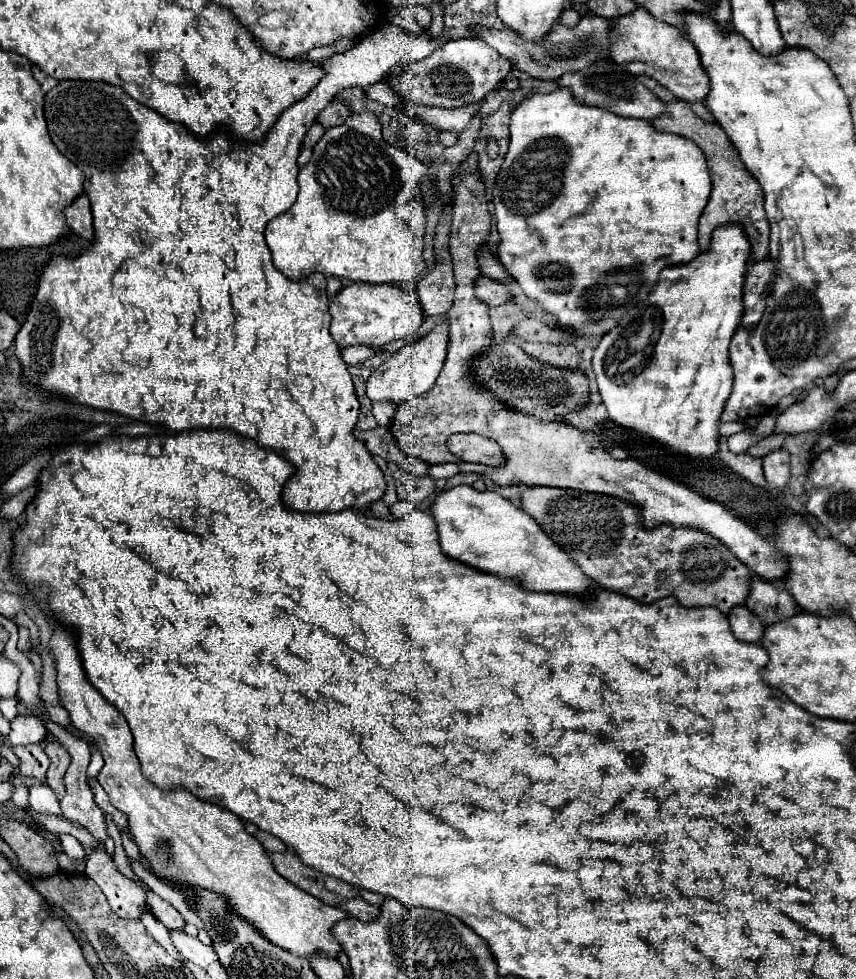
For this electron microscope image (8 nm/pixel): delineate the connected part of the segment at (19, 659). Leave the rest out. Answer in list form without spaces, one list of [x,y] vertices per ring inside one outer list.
[[[11,635],[3,655],[11,661],[15,661],[15,665],[19,665],[21,669],[21,677],[19,677],[19,699],[25,703],[25,707],[29,711],[35,711],[41,715],[43,711],[43,699],[39,695],[39,685],[37,685],[37,671],[33,667],[33,663],[17,651],[17,637]]]

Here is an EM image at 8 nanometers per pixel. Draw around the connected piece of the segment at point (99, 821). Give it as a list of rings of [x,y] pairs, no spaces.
[[[41,715],[41,721],[43,721],[43,725],[49,729],[49,733],[51,733],[51,735],[69,751],[69,755],[71,755],[71,765],[69,765],[69,769],[67,769],[67,773],[65,773],[67,795],[61,799],[61,811],[63,811],[65,819],[77,821],[77,823],[85,825],[93,837],[97,837],[99,841],[105,841],[105,837],[107,837],[105,815],[103,815],[103,811],[95,805],[93,793],[91,793],[89,783],[87,783],[87,765],[89,765],[89,747],[87,747],[87,743],[85,743],[83,739],[71,735],[63,725],[51,721],[51,719],[47,719],[47,717],[43,717],[43,715]]]

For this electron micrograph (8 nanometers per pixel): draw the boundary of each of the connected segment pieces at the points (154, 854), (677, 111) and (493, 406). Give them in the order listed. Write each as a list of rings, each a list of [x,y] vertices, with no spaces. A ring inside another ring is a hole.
[[[49,621],[49,625],[53,629],[51,649],[57,659],[61,705],[69,711],[73,725],[89,735],[103,755],[105,765],[97,781],[107,791],[113,807],[127,815],[135,843],[141,857],[149,861],[151,873],[187,887],[197,885],[223,893],[229,897],[237,915],[253,923],[273,945],[287,949],[297,957],[309,957],[315,949],[335,957],[341,947],[333,939],[331,927],[339,919],[345,919],[347,913],[339,907],[327,907],[283,879],[273,869],[261,843],[245,831],[241,819],[231,811],[201,801],[183,789],[165,793],[147,781],[141,775],[141,765],[131,745],[127,721],[85,677],[71,633],[59,625],[55,627],[53,621]]]
[[[675,99],[675,101],[663,101],[663,105],[667,107],[663,115],[659,115],[657,119],[651,119],[649,123],[663,133],[675,133],[681,137],[687,137],[691,141],[695,141],[695,145],[705,153],[707,165],[709,165],[709,173],[711,173],[711,181],[713,181],[713,191],[709,197],[707,207],[701,213],[699,219],[699,245],[701,251],[709,249],[709,237],[711,237],[711,229],[725,225],[727,221],[739,221],[749,239],[751,239],[751,261],[759,261],[767,255],[767,245],[769,245],[769,223],[765,217],[765,209],[763,209],[763,189],[757,183],[757,179],[743,167],[737,149],[733,147],[733,143],[725,137],[725,131],[715,125],[709,123],[701,117],[697,117],[691,111],[691,105],[687,101]]]
[[[457,169],[451,177],[451,183],[455,185],[455,211],[449,253],[453,257],[457,289],[455,303],[447,313],[451,321],[449,355],[443,373],[439,375],[433,389],[411,401],[399,403],[389,425],[389,431],[395,437],[399,448],[409,457],[421,459],[429,465],[445,461],[457,463],[461,471],[485,475],[495,485],[547,485],[621,497],[641,507],[645,529],[651,529],[659,523],[671,523],[673,527],[705,529],[713,537],[723,541],[733,551],[733,555],[739,561],[743,561],[755,575],[767,581],[781,579],[787,573],[787,561],[783,559],[783,555],[773,545],[769,545],[759,533],[755,533],[747,523],[731,515],[723,505],[697,495],[685,485],[641,465],[635,459],[613,459],[607,447],[603,445],[599,433],[583,431],[565,421],[535,421],[533,415],[515,411],[497,395],[491,395],[491,389],[487,389],[473,377],[473,365],[477,357],[485,353],[487,347],[495,345],[489,307],[475,297],[471,287],[473,281],[481,275],[477,267],[477,247],[481,243],[487,243],[491,215],[487,209],[483,177],[479,171],[461,173],[461,169]],[[453,433],[477,433],[497,441],[505,455],[505,465],[489,467],[457,459],[447,449],[447,437]]]

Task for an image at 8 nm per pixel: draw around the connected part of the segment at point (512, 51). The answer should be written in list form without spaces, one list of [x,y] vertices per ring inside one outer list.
[[[591,13],[583,15],[581,23],[573,29],[569,29],[565,25],[555,25],[551,29],[551,33],[539,43],[523,41],[523,37],[519,37],[519,33],[515,33],[513,29],[497,31],[497,29],[485,29],[481,25],[475,25],[475,29],[487,45],[491,45],[503,57],[507,57],[515,67],[519,67],[521,71],[525,71],[527,75],[537,77],[537,79],[555,81],[563,73],[579,71],[583,67],[589,67],[591,63],[595,63],[601,57],[609,57],[609,21],[605,17],[591,15]]]

